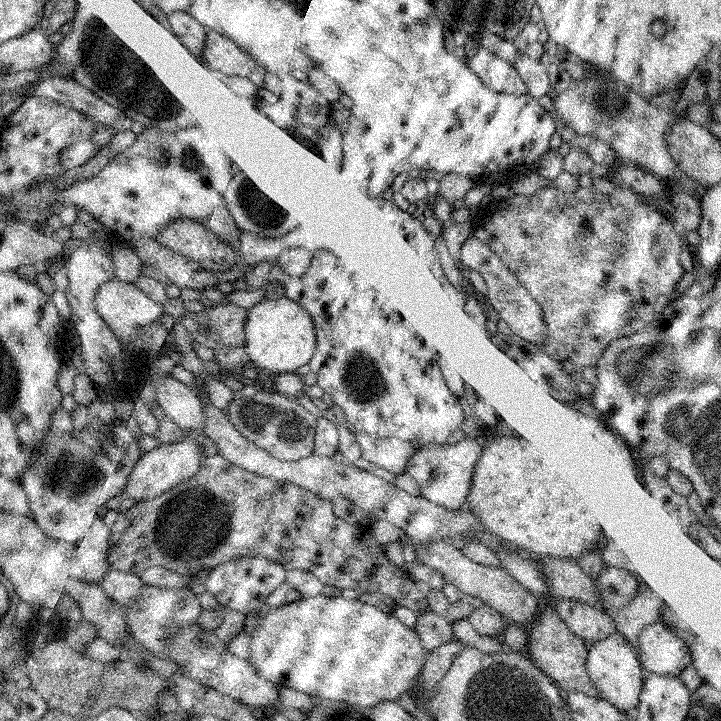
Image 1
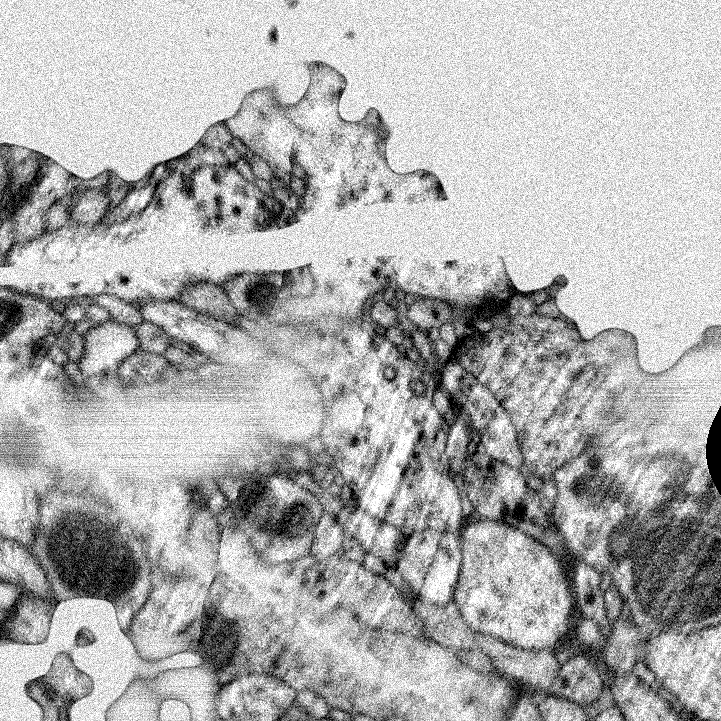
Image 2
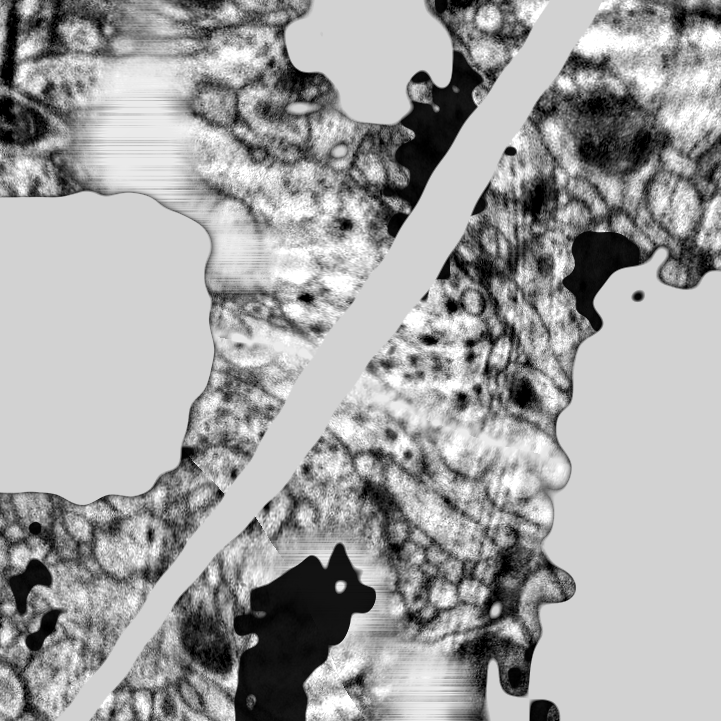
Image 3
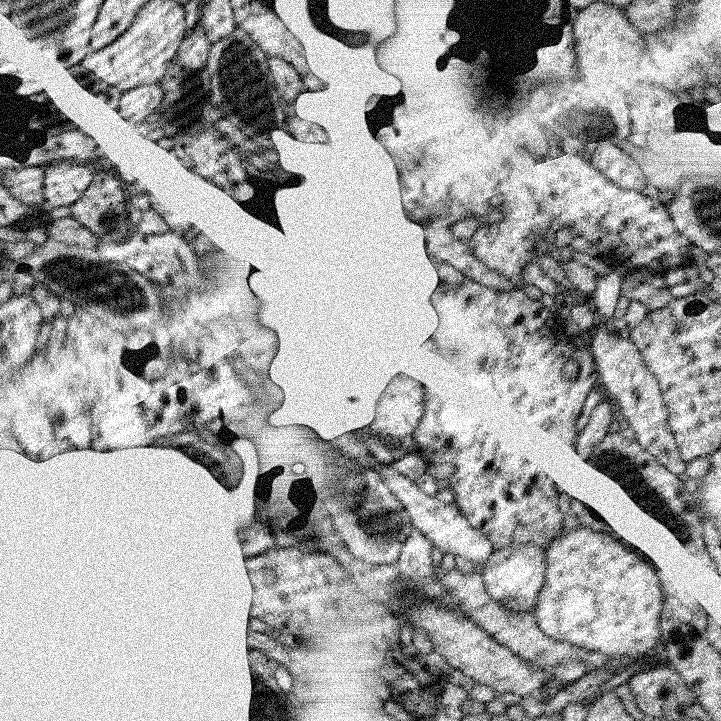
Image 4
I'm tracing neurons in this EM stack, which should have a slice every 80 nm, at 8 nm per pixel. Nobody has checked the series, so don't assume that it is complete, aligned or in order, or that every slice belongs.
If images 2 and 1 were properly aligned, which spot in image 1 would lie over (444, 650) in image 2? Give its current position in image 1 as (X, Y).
(454, 547)

